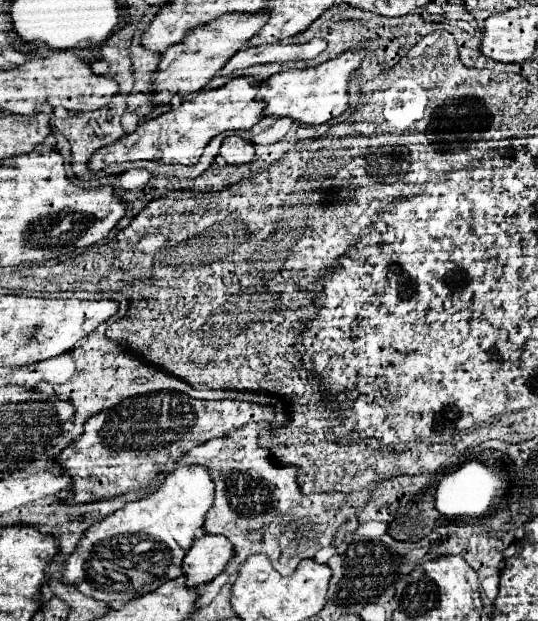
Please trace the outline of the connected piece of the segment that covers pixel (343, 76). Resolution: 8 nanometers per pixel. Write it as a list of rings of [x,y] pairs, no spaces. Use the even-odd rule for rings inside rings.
[[[358,46],[320,66],[284,68],[282,72],[270,76],[268,80],[262,82],[260,92],[258,92],[258,100],[266,102],[264,114],[266,116],[288,116],[304,124],[322,124],[332,118],[338,118],[350,106],[348,82],[352,74],[360,68],[364,56],[366,56],[366,50]]]

